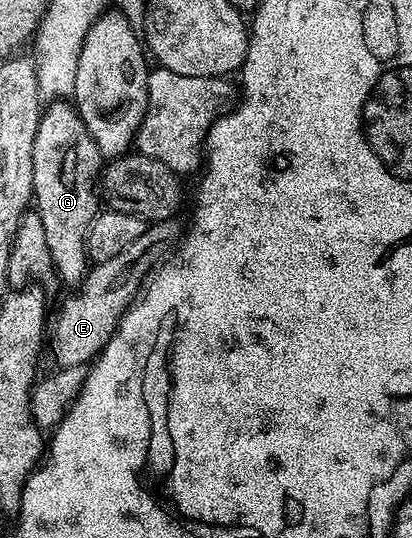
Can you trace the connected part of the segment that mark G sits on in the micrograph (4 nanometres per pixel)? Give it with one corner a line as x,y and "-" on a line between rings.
51,101
42,108
36,136
33,137
32,159
33,207
41,217
41,226
45,228
45,245
49,245
51,266
58,278
60,275
65,282
78,285
83,282
89,270
87,231
101,207
101,199
97,194
97,180
101,174
101,156
97,141
93,141
89,129
85,129
85,121
81,121
79,112
70,102

